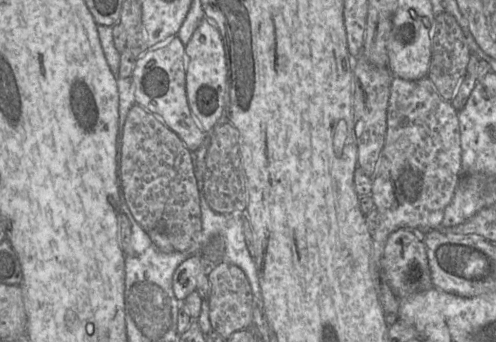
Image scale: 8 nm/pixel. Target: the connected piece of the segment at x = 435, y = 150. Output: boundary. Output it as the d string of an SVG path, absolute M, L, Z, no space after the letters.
M399 77L393 78L387 111L386 137L375 173L371 177L372 189L370 194L379 214L379 225L371 234L370 272L389 325L398 320L400 299L394 295L381 263L384 246L389 235L399 228L407 228L416 232L440 228L445 209L452 201L462 178L458 113L451 102L441 98L429 77L415 81L408 81Z

